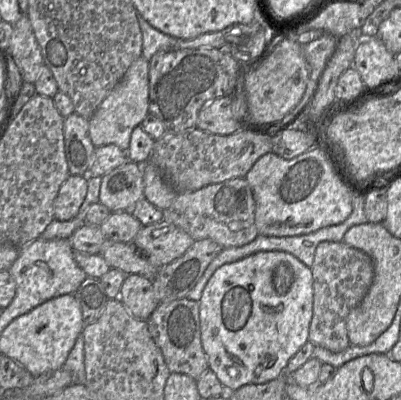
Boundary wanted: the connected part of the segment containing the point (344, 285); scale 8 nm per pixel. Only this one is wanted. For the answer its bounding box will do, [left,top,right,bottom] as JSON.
[309,242,374,353]

